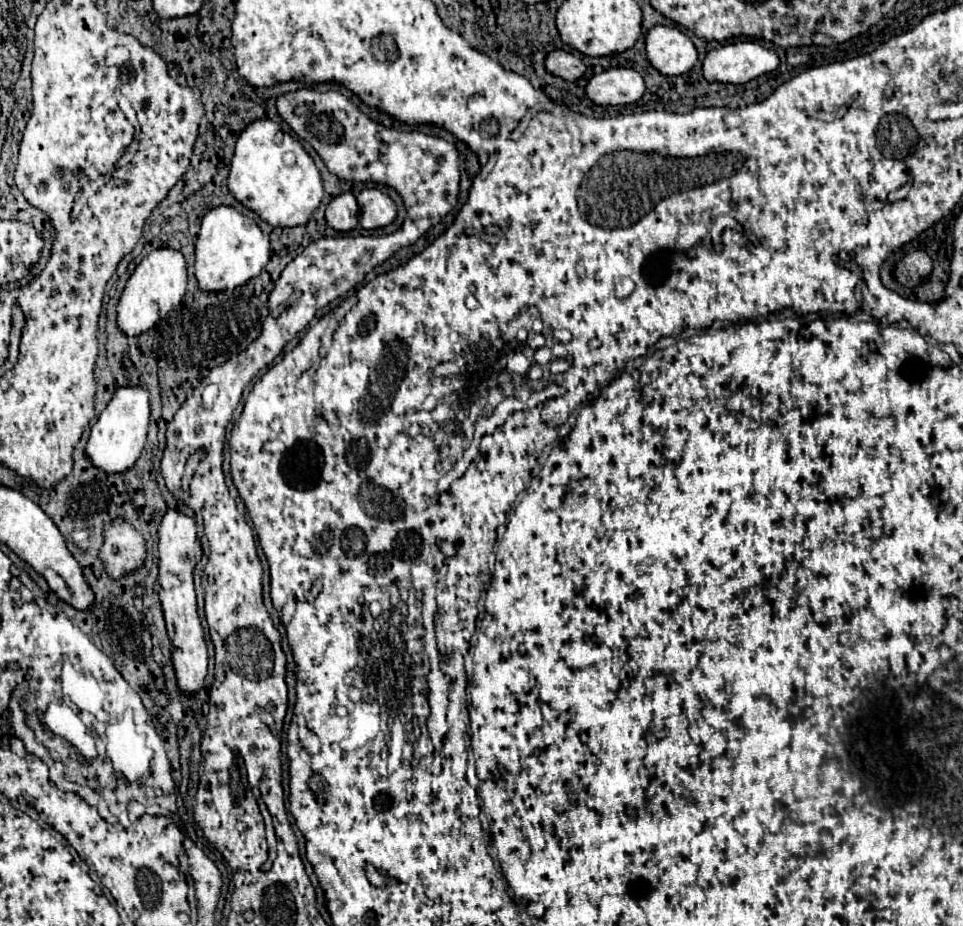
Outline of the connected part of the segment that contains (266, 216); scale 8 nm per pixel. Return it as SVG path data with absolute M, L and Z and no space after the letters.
M272 119L252 121L238 137L228 175L230 193L274 227L306 223L320 205L324 189L320 173L304 147Z

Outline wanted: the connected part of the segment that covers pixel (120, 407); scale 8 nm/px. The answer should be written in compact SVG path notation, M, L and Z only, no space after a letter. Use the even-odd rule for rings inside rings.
M120 387L90 431L86 455L106 473L124 473L140 457L150 423L150 393L144 387Z

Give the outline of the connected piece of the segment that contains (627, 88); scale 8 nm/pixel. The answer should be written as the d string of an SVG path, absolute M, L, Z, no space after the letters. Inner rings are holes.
M626 67L606 69L594 75L586 85L586 95L598 105L626 105L646 93L644 77Z

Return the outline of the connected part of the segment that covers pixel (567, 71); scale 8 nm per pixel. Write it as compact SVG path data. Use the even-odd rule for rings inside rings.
M556 49L546 57L546 69L552 75L562 77L564 81L578 81L586 73L586 65L582 63L582 59L562 49Z

